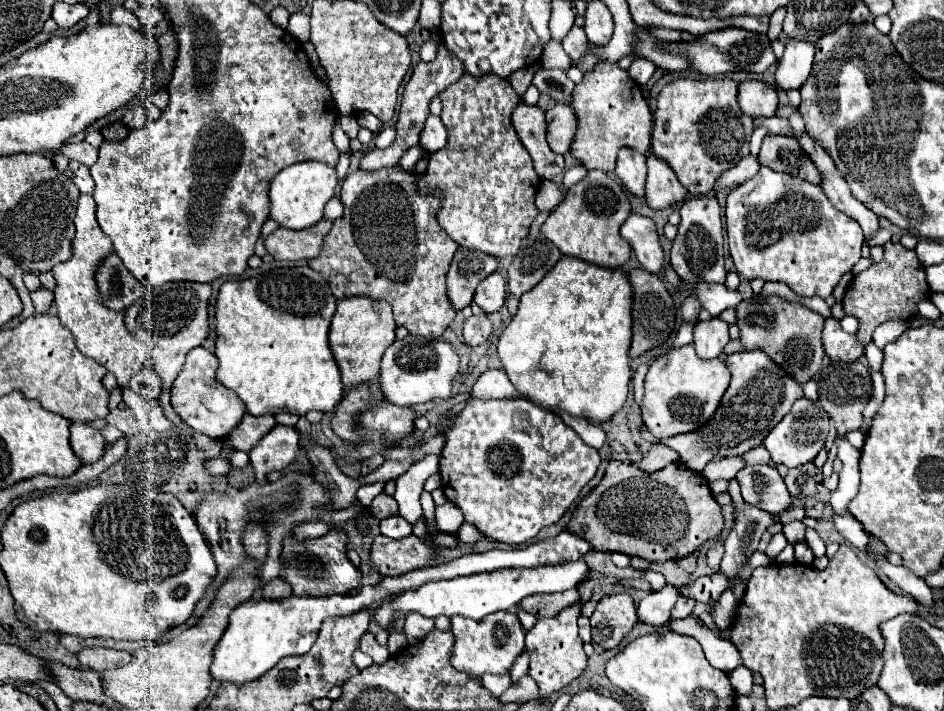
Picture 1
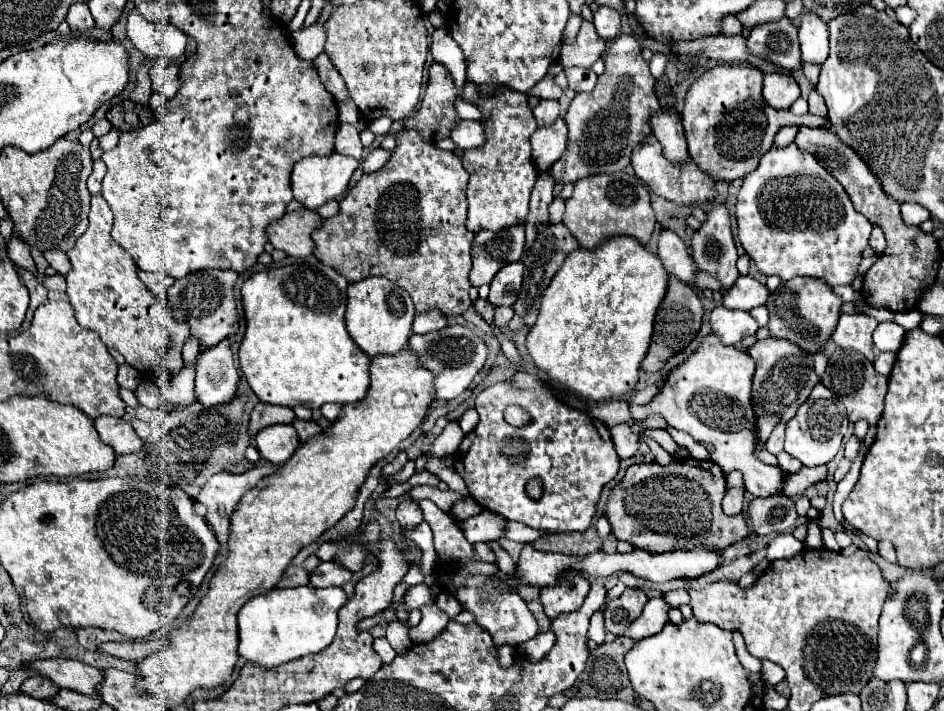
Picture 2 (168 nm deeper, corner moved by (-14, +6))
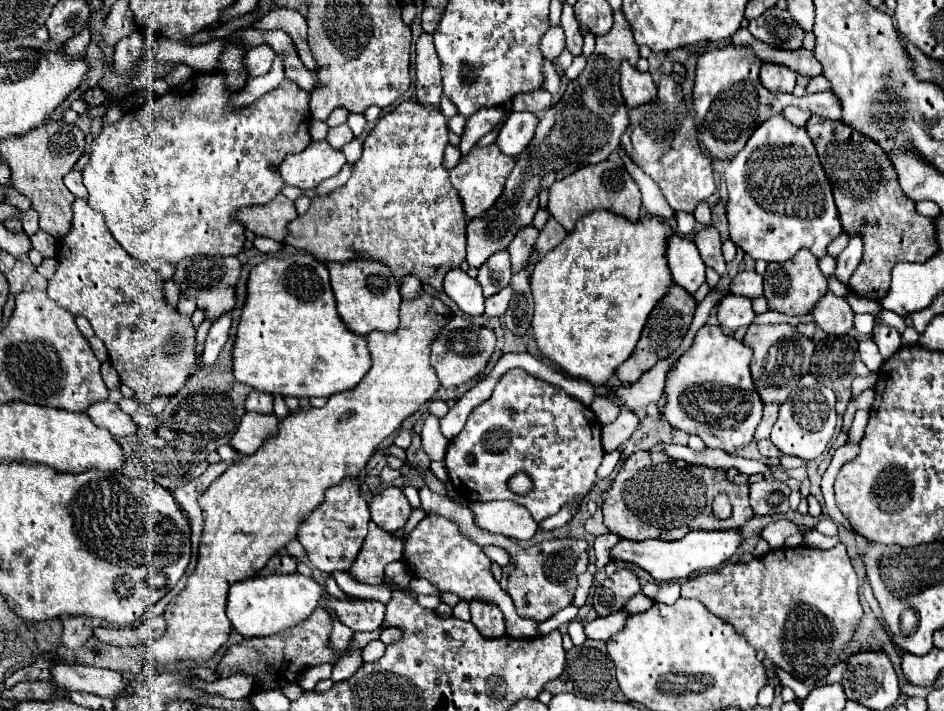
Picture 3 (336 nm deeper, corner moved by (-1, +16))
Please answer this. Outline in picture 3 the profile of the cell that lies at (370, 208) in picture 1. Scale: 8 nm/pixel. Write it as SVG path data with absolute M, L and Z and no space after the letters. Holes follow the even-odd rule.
M418 100L400 102L366 136L362 158L354 164L348 182L328 196L314 198L308 212L288 224L284 244L310 252L324 264L356 258L376 260L386 264L396 278L414 274L424 284L442 292L446 272L458 268L466 256L466 216L462 212L462 200L448 180L448 170L442 166L446 146L448 126L440 108L424 106Z

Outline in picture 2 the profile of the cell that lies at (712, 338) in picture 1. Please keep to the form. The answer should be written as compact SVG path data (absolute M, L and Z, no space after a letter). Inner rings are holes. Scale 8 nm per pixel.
M717 306L711 312L711 330L721 338L725 346L737 346L743 338L757 332L757 322L745 310L727 310Z

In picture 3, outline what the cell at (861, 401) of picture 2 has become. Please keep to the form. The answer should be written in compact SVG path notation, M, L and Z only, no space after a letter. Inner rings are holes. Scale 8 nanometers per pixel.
M852 334L828 336L816 344L812 356L812 376L836 392L836 412L844 414L852 396L850 384L856 376L868 376L870 370L858 356L858 340Z

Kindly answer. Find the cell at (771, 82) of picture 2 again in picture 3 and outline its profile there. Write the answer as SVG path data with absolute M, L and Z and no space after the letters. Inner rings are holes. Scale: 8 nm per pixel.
M766 62L760 70L760 80L770 92L792 92L796 86L796 72L790 72L790 68L784 68L780 64Z

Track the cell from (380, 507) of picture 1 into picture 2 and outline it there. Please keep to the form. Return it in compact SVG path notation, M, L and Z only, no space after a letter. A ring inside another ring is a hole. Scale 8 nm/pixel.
M401 500L401 504L397 506L397 520L405 528L417 526L423 520L419 504L415 500Z

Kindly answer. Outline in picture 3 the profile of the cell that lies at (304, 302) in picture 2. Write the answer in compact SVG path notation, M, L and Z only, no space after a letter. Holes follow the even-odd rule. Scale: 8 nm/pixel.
M294 254L288 258L268 258L252 268L248 278L248 298L238 324L234 342L234 376L260 392L312 398L332 396L354 388L372 366L368 340L346 328L336 310L336 300L328 280L326 266L310 254Z

